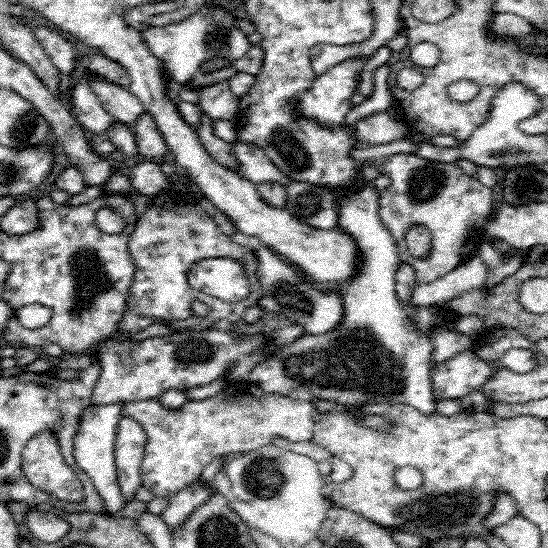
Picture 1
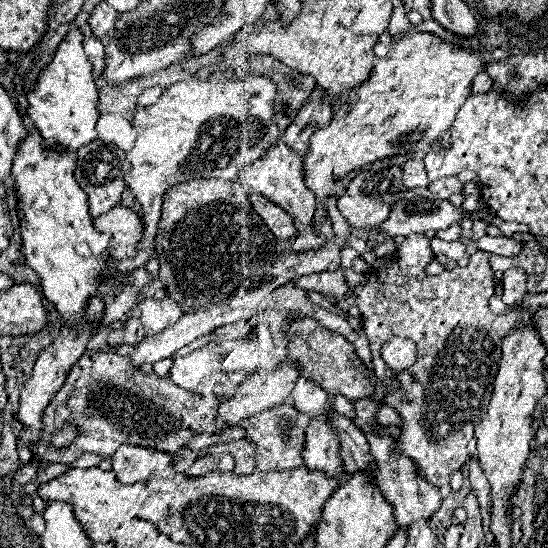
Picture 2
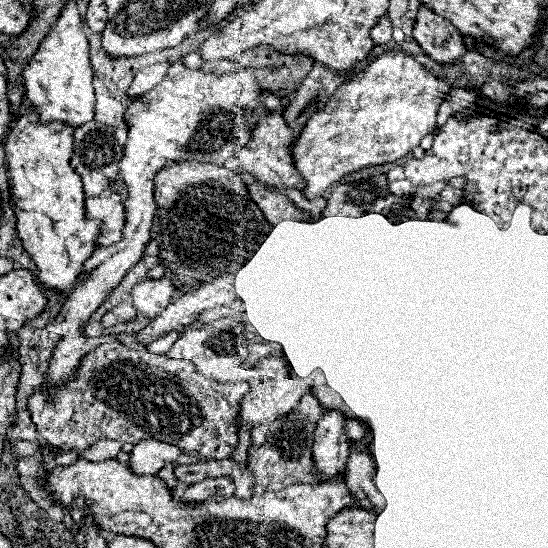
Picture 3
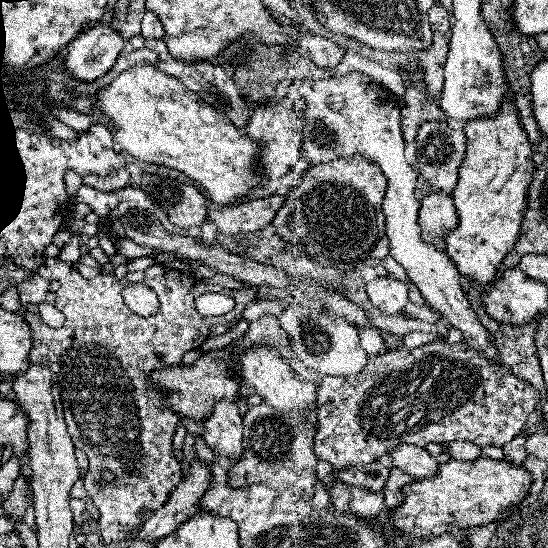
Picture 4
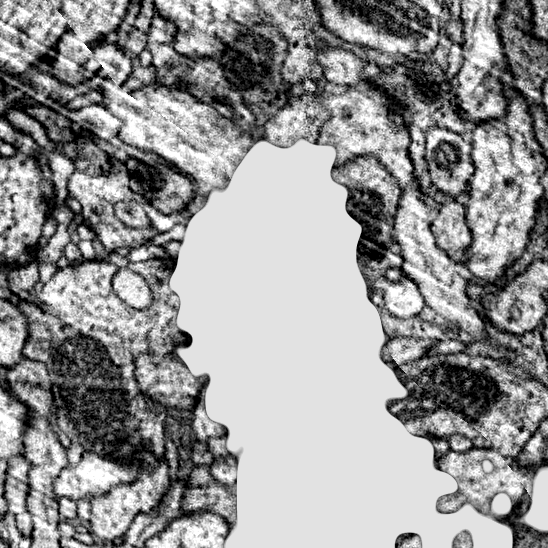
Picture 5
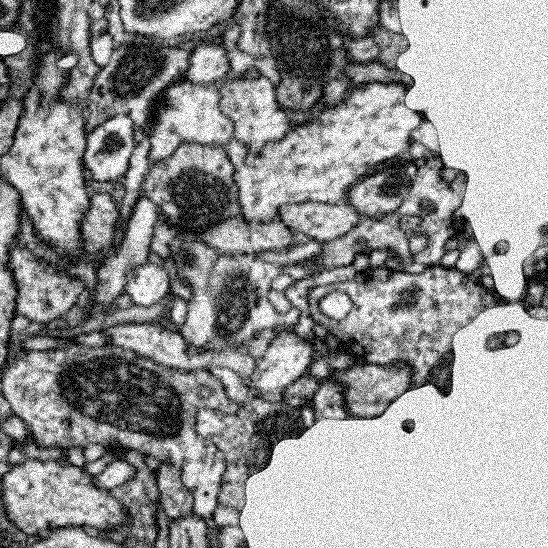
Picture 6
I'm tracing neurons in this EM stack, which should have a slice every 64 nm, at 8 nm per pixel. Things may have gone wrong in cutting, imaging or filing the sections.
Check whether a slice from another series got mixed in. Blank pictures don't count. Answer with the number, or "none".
1

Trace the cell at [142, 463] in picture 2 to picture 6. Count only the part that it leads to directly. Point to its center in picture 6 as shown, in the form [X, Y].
[118, 472]

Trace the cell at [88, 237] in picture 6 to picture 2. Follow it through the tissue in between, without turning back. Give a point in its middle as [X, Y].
[127, 225]

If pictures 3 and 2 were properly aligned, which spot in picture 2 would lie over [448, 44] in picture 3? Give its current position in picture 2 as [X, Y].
[468, 33]

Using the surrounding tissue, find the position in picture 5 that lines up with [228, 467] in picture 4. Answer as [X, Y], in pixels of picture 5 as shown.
[218, 458]

